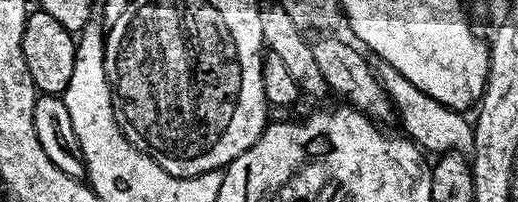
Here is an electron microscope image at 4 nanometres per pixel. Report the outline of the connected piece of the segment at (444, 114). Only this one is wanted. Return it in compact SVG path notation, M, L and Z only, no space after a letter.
M380 65L377 73L383 80L383 87L391 95L391 100L395 103L398 115L401 118L403 116L403 126L408 130L404 131L424 151L435 150L434 152L446 152L457 150L467 152L472 149L473 126L470 121L466 122L463 119L466 117L460 111L450 110L445 104L433 100L433 96L429 96L425 92L421 92L421 88L409 84L409 80L405 80L405 76L401 76L401 72L397 72L389 65Z

